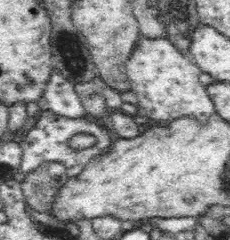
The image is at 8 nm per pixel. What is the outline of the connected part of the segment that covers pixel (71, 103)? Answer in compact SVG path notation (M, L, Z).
M53 66L47 89L38 101L40 112L51 111L65 118L84 118L87 116L80 97L71 84Z

